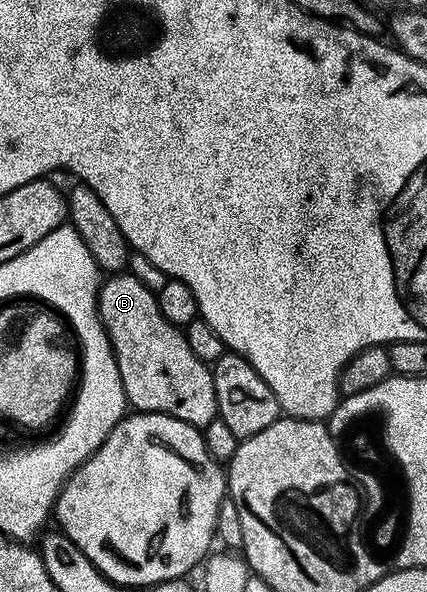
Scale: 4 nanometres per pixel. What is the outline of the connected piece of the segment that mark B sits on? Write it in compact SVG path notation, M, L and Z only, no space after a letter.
M116 273L101 282L98 306L116 354L125 400L137 412L156 411L201 429L217 418L211 366L194 357L183 330L163 315L152 290L131 273Z

